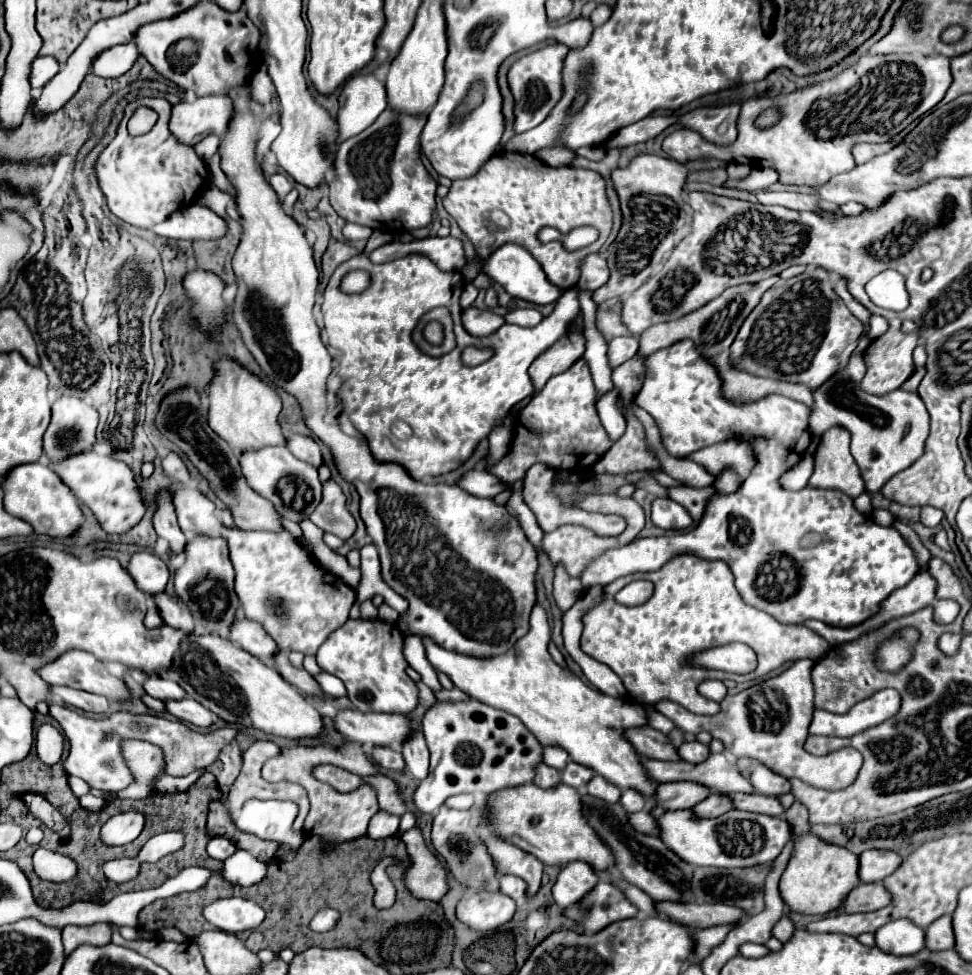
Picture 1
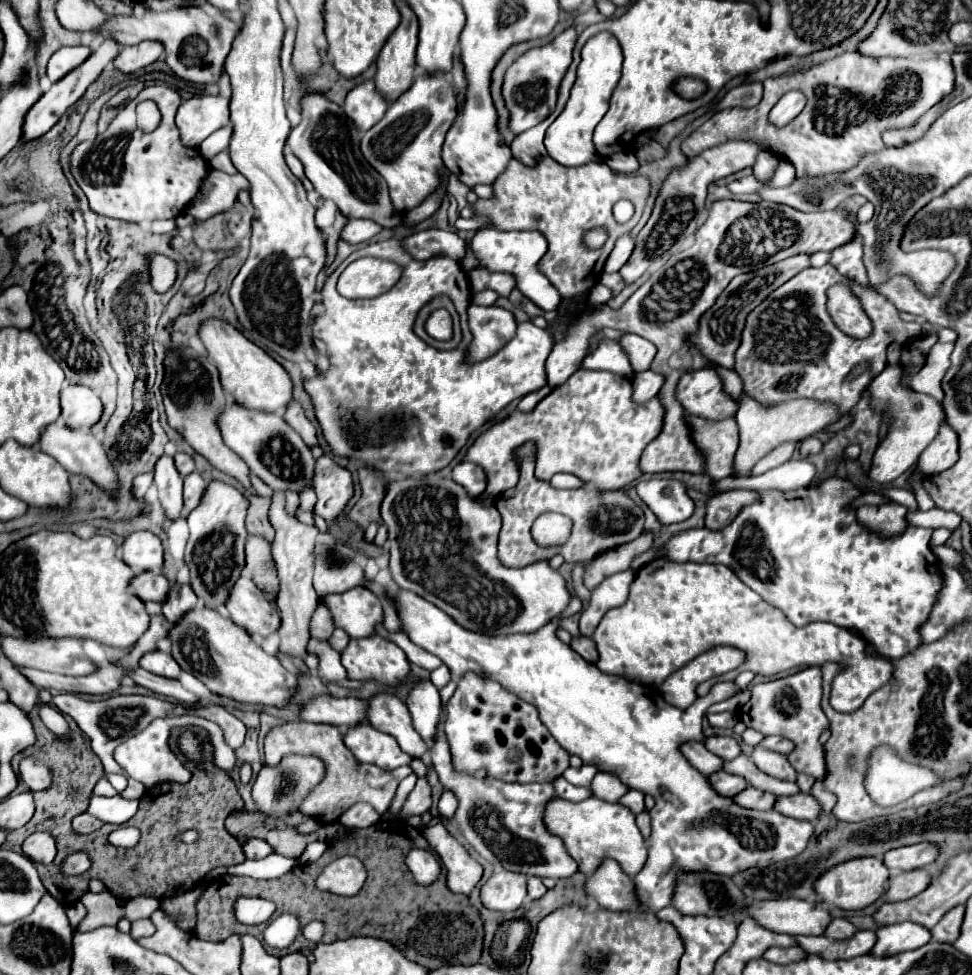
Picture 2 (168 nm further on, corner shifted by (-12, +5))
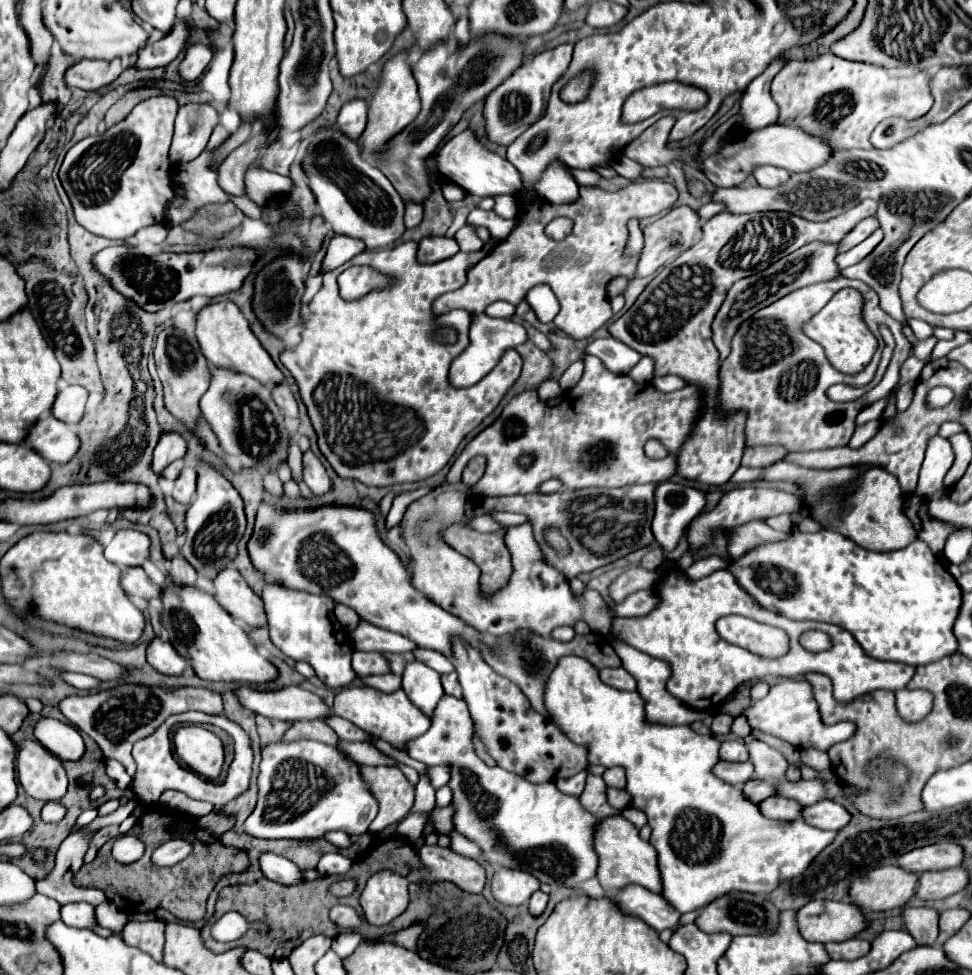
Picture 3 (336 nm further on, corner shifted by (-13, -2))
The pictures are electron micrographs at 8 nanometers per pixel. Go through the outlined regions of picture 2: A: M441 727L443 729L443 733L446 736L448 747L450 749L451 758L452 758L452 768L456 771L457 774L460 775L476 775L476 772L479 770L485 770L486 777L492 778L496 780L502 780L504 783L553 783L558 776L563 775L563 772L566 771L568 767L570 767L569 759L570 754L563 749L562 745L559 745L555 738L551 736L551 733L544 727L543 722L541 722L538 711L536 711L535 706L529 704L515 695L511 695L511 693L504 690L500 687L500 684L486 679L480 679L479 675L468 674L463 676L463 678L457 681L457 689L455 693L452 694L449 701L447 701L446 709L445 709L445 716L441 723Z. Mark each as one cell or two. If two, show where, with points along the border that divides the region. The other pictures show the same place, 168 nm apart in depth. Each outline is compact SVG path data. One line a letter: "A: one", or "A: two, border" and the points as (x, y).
A: one

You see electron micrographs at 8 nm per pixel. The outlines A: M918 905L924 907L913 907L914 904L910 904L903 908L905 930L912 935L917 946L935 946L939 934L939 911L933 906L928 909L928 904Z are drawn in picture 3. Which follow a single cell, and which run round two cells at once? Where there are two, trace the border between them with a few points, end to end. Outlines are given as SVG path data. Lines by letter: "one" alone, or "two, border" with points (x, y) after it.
A: one

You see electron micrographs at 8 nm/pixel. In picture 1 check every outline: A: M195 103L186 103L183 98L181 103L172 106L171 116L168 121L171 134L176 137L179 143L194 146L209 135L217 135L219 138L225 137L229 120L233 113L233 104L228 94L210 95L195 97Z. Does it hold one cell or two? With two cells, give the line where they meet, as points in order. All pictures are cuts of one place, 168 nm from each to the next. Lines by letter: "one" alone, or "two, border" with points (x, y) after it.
A: one

